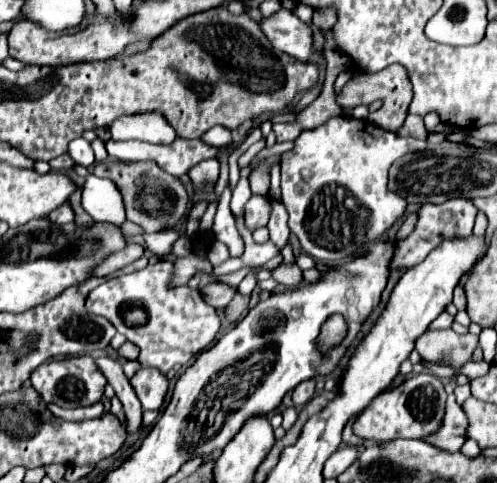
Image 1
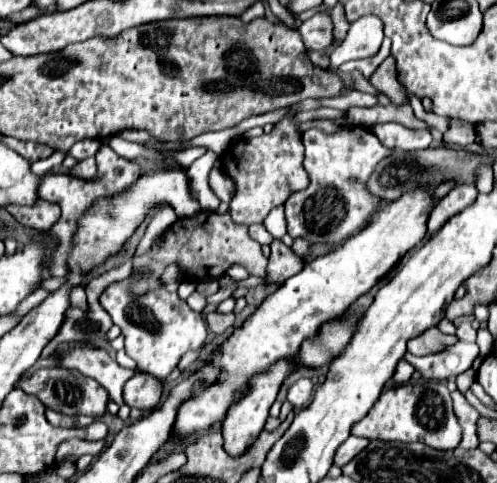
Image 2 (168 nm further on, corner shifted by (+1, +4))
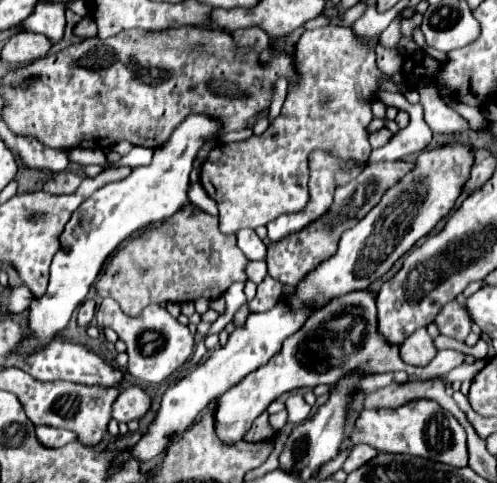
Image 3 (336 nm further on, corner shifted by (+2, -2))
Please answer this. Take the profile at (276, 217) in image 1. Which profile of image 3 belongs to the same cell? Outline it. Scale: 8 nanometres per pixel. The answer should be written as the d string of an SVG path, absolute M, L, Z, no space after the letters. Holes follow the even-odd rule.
M266 276L264 282L258 286L256 298L248 304L250 310L252 312L266 312L266 310L270 310L278 302L280 292L282 292L282 284L278 284L274 278Z

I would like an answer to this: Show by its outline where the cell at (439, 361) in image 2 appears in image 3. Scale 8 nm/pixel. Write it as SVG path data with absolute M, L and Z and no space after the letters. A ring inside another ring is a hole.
M372 288L348 292L344 296L332 298L322 308L314 310L304 326L288 336L282 342L282 348L276 356L270 358L270 364L250 372L246 380L238 382L234 388L224 392L216 404L216 432L224 442L238 442L244 438L246 430L252 426L254 418L260 416L270 402L274 402L284 392L296 388L316 388L320 384L334 386L342 376L352 372L366 372L366 374L380 374L380 372L394 372L404 370L414 380L428 380L450 372L452 368L460 366L464 356L454 350L440 350L428 366L410 366L404 364L398 356L398 346L390 344L378 332L376 320L376 292Z

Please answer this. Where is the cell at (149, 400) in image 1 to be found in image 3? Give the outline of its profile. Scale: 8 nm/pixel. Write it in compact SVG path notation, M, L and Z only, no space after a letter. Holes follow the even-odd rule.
M130 386L130 388L122 390L120 396L116 398L116 402L112 406L112 418L116 422L140 420L148 412L148 408L150 408L148 394L138 386Z

